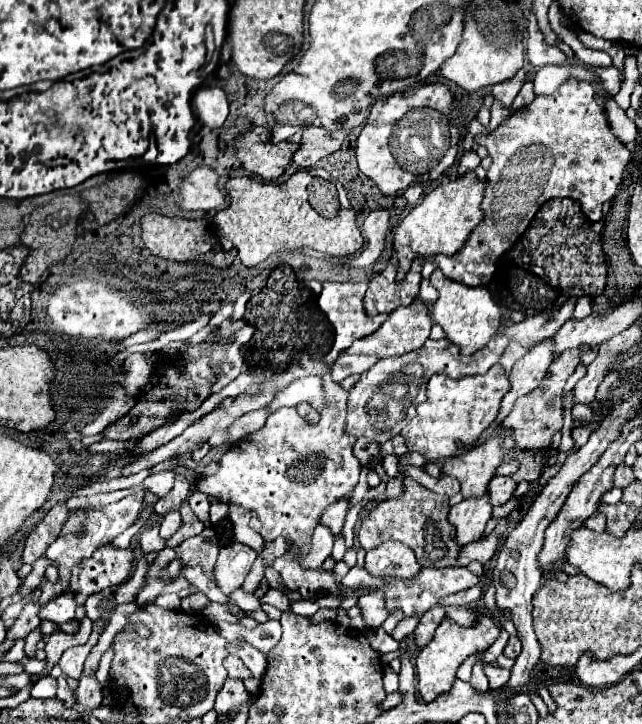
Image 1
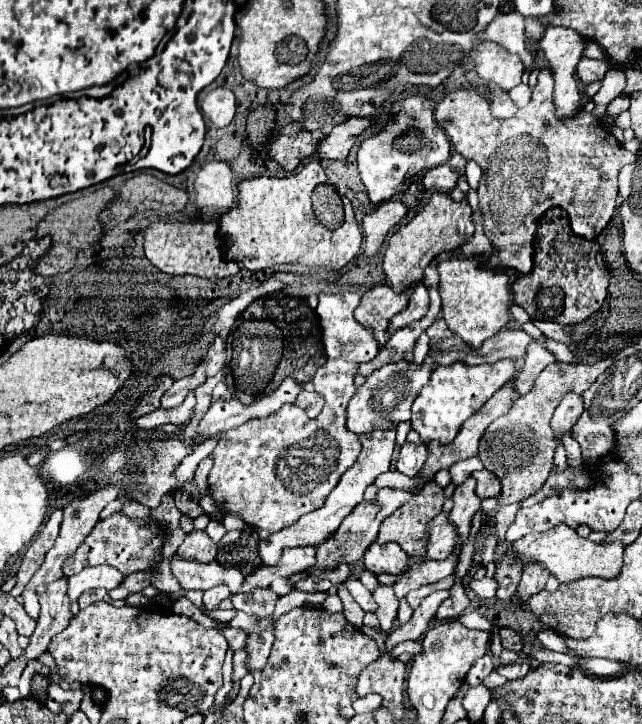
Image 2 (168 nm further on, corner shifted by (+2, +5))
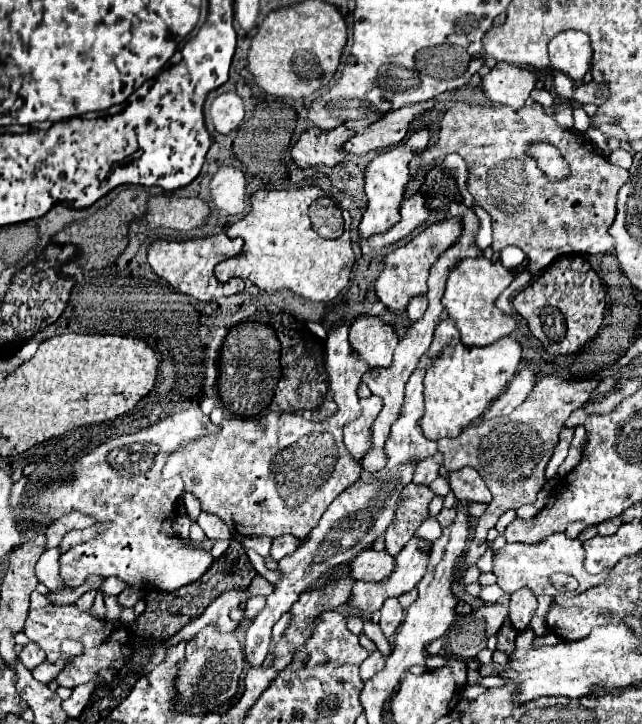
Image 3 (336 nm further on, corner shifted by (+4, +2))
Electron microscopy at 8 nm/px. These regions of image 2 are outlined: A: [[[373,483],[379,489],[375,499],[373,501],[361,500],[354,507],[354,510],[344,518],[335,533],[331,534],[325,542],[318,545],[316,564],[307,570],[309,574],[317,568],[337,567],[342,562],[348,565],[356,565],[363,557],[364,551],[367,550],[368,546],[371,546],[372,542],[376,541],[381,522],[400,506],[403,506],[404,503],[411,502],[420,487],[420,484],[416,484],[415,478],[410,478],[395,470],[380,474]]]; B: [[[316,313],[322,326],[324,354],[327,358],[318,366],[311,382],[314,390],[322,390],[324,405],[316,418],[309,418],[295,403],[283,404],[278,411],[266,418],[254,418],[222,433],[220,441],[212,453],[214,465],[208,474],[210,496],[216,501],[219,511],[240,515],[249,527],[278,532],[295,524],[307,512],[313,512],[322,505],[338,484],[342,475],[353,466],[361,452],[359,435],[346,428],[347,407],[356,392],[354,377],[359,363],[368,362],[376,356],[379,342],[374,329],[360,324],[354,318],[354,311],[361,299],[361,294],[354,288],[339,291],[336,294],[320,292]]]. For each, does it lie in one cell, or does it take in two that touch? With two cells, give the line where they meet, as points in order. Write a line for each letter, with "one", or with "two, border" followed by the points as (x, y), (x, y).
A: two, border (378, 488), (390, 486), (416, 490)
B: one

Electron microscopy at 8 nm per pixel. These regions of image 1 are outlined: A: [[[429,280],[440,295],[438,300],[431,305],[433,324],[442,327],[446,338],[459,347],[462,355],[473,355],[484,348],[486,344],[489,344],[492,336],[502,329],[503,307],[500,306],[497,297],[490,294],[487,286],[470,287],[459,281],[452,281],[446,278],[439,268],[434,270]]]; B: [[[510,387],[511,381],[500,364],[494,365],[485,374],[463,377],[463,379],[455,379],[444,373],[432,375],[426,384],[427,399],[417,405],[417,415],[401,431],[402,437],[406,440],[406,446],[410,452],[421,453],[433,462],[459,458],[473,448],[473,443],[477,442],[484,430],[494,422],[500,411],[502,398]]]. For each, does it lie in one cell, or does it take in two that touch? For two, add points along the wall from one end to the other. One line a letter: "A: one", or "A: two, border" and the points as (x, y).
A: one
B: one

